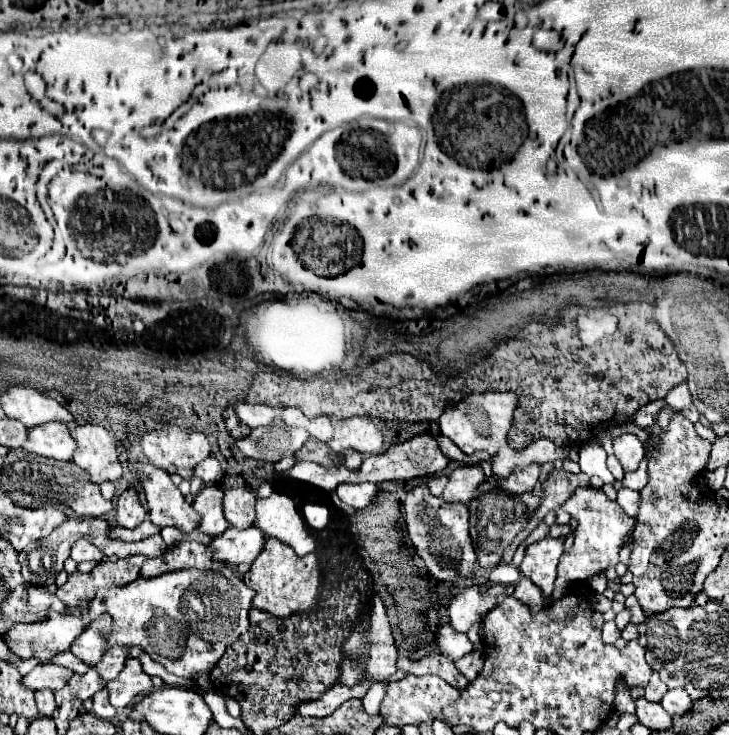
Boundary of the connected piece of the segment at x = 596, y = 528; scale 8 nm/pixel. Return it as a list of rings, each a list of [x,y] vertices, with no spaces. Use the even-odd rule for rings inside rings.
[[[591,486],[577,488],[571,498],[563,504],[563,510],[571,514],[571,518],[577,518],[579,526],[575,530],[575,542],[573,546],[561,556],[559,560],[559,572],[555,580],[555,590],[551,594],[551,600],[559,600],[567,594],[567,588],[573,582],[589,580],[597,576],[599,572],[605,572],[609,566],[619,564],[619,550],[623,546],[631,546],[633,542],[633,518],[627,516],[617,502],[611,502],[603,490],[595,490]]]

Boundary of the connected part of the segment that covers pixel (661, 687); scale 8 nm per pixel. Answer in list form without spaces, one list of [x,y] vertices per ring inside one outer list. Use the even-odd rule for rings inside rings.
[[[653,672],[651,680],[649,680],[647,688],[645,688],[645,698],[647,698],[647,700],[651,700],[651,702],[659,702],[659,700],[663,698],[663,694],[665,694],[665,684],[661,682],[659,674],[657,674],[657,672]]]

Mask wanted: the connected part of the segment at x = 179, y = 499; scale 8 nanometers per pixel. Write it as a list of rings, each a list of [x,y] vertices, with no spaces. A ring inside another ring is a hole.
[[[143,462],[137,466],[137,476],[145,488],[145,498],[149,506],[149,518],[157,526],[177,526],[183,532],[191,532],[199,524],[199,514],[193,510],[191,502],[179,492],[171,482],[167,470]]]

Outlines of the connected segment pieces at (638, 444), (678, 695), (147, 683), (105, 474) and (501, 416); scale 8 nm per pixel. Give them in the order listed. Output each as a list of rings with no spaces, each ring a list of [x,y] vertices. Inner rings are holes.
[[[621,434],[619,438],[615,438],[613,448],[615,448],[615,456],[621,462],[625,472],[637,470],[639,462],[645,456],[643,454],[643,442],[635,434]]]
[[[673,688],[673,690],[667,690],[665,698],[661,700],[661,706],[671,714],[671,716],[681,716],[685,714],[687,710],[691,710],[691,698],[689,694],[683,690],[683,688]]]
[[[127,658],[125,668],[115,680],[107,682],[109,702],[115,708],[127,706],[137,694],[149,694],[153,690],[151,676],[143,672],[141,662],[137,658]]]
[[[97,424],[73,426],[71,436],[77,440],[73,462],[89,474],[89,480],[93,484],[117,482],[123,476],[115,440],[103,426]]]
[[[483,392],[463,396],[455,406],[447,408],[439,418],[441,434],[451,438],[465,454],[473,454],[477,450],[487,450],[495,454],[503,444],[507,444],[507,432],[513,422],[513,410],[517,406],[515,392]]]

